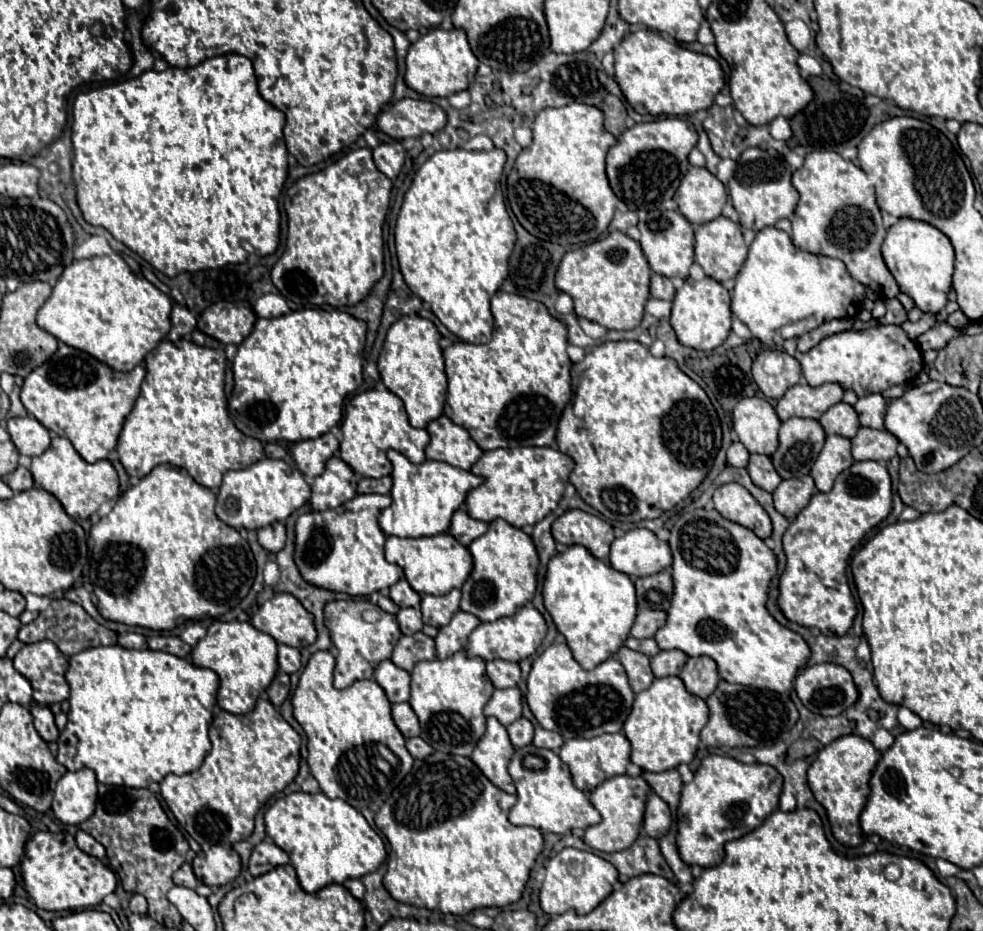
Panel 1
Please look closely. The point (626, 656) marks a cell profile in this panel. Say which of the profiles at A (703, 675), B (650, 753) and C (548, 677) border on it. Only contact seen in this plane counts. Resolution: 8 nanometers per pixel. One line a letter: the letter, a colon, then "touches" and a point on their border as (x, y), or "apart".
A: apart
B: touches (646, 688)
C: touches (626, 674)

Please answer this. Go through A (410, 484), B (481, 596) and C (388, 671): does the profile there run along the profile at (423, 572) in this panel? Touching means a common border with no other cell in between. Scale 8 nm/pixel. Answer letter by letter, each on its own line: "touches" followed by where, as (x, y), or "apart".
A: touches (416, 537)
B: touches (472, 566)
C: apart

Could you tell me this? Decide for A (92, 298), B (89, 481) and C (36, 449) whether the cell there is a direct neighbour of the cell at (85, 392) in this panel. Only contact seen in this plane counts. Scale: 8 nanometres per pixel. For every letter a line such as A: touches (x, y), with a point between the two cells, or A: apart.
A: touches (98, 359)
B: touches (76, 449)
C: touches (40, 422)

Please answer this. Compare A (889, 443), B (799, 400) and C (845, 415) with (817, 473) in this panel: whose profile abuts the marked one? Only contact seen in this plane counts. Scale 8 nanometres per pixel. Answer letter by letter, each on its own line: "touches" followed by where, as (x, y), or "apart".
A: touches (851, 451)
B: apart
C: touches (841, 435)

